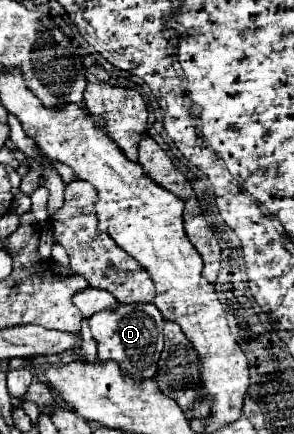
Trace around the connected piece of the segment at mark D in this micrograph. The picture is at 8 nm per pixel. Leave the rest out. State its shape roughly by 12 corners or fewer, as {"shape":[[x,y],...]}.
{"shape":[[155,304],[89,318],[99,360],[153,378],[163,350]]}

